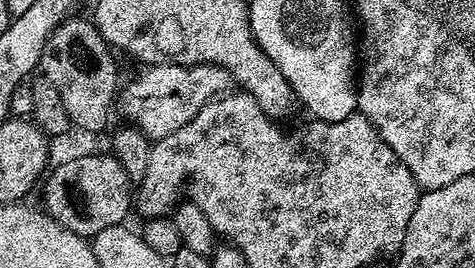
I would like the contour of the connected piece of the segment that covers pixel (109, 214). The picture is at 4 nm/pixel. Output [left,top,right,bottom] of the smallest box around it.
[41,154,132,237]

